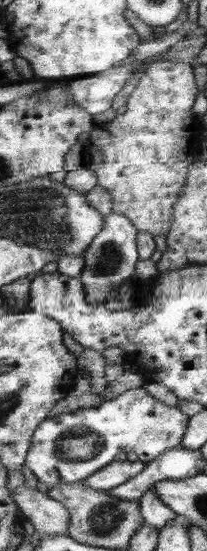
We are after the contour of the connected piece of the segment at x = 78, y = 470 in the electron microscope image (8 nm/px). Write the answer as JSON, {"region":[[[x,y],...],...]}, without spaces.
{"region":[[[137,387],[114,399],[102,400],[98,407],[61,413],[44,420],[32,438],[26,465],[48,488],[84,482],[108,464],[119,452],[135,452],[139,460],[149,463],[167,450],[181,446],[189,428],[190,416],[179,407],[169,406]]]}

